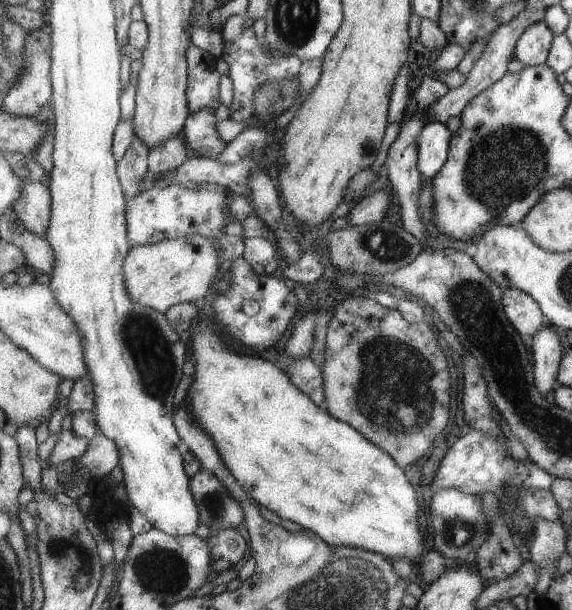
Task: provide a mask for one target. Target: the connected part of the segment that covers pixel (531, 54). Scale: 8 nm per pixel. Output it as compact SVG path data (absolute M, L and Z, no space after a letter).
M545 19L533 23L518 40L514 57L526 66L546 64L555 36Z

